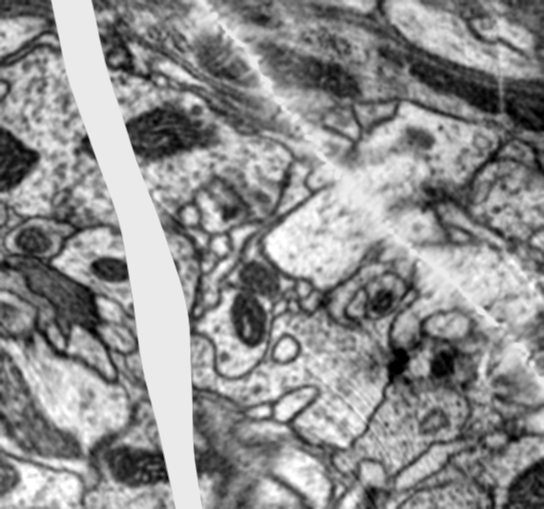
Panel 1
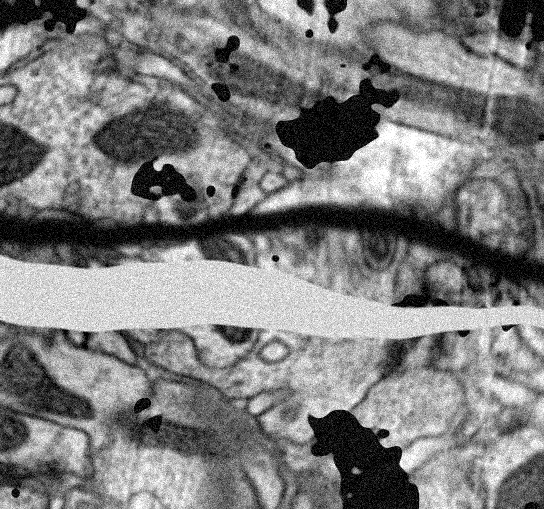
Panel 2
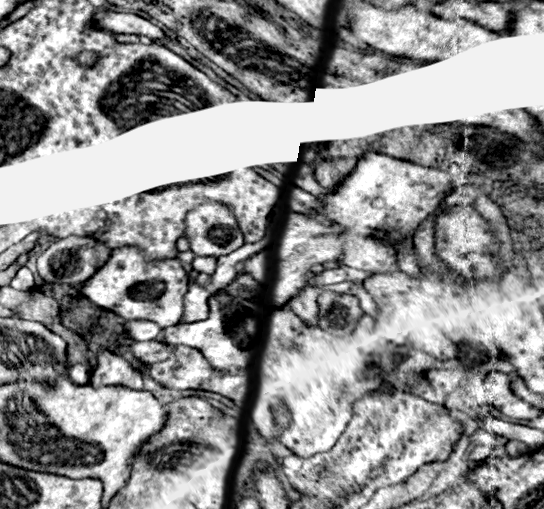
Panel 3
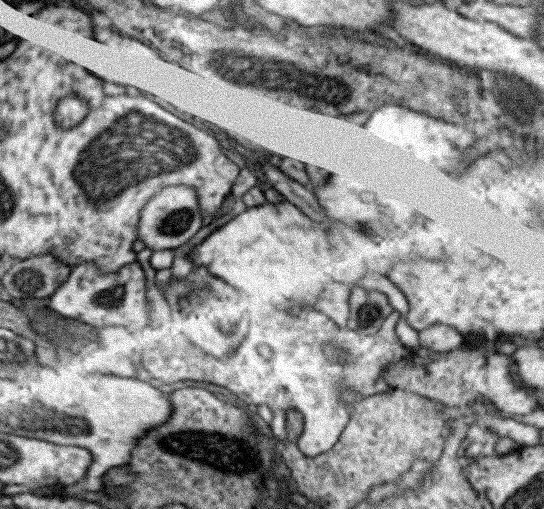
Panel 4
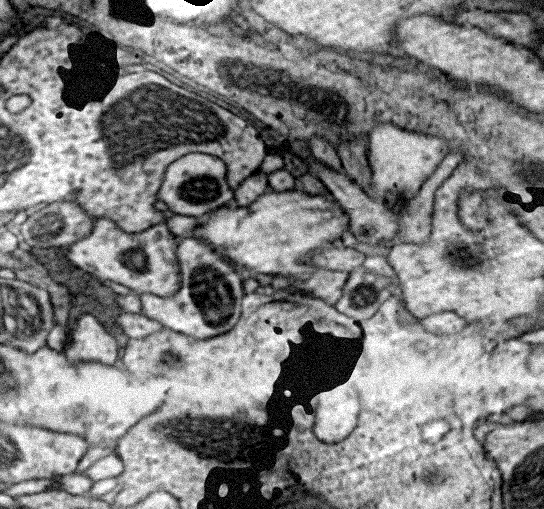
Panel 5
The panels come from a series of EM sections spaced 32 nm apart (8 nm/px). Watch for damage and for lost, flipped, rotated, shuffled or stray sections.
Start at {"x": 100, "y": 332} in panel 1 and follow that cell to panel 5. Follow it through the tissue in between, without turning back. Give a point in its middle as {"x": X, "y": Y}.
{"x": 136, "y": 327}

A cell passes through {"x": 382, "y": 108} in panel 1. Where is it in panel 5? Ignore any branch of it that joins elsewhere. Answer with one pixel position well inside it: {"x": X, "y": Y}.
{"x": 356, "y": 164}

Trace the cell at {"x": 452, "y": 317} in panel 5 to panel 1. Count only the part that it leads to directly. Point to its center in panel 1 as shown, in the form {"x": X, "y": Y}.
{"x": 450, "y": 326}

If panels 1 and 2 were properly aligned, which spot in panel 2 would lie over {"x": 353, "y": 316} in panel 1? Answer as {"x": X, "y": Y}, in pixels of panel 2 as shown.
{"x": 355, "y": 266}

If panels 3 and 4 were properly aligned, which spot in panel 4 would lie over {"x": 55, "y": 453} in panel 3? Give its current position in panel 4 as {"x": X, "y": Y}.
{"x": 35, "y": 420}

